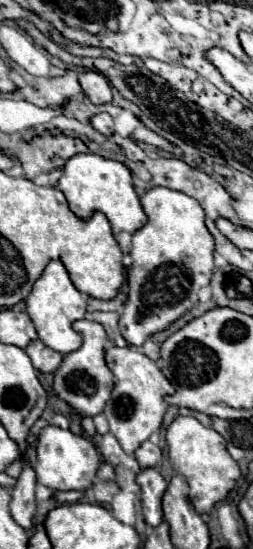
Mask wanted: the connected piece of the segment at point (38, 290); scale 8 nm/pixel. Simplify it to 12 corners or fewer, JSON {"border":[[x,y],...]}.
{"border":[[50,261],[26,299],[46,347],[66,355],[82,345],[72,323],[86,297],[66,267]]}

